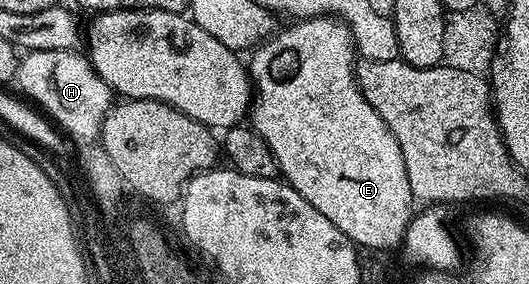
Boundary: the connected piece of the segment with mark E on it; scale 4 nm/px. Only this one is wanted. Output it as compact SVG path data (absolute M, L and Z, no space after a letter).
M310 17L307 21L296 20L288 25L291 25L288 29L280 28L250 54L252 57L251 61L249 60L249 80L253 86L253 100L249 110L249 124L263 136L265 143L269 143L279 164L282 180L292 185L305 199L309 199L309 203L313 203L313 207L317 207L317 211L321 211L321 215L325 215L329 223L336 225L349 240L355 242L356 246L394 250L394 245L399 247L404 244L407 225L410 224L413 216L409 175L405 171L405 159L401 155L401 147L397 147L397 139L393 139L393 131L385 127L385 119L381 119L381 115L377 115L377 111L369 107L369 99L361 95L359 82L355 76L357 50L349 27L345 22L333 17Z

